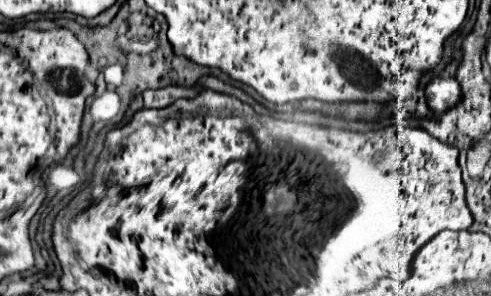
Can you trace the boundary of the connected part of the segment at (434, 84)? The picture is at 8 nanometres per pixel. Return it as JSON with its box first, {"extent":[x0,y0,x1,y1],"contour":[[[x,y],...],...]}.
{"extent":[426,77,460,113],"contour":[[[434,77],[428,81],[426,89],[426,103],[434,113],[448,111],[460,99],[460,85],[452,77]]]}

